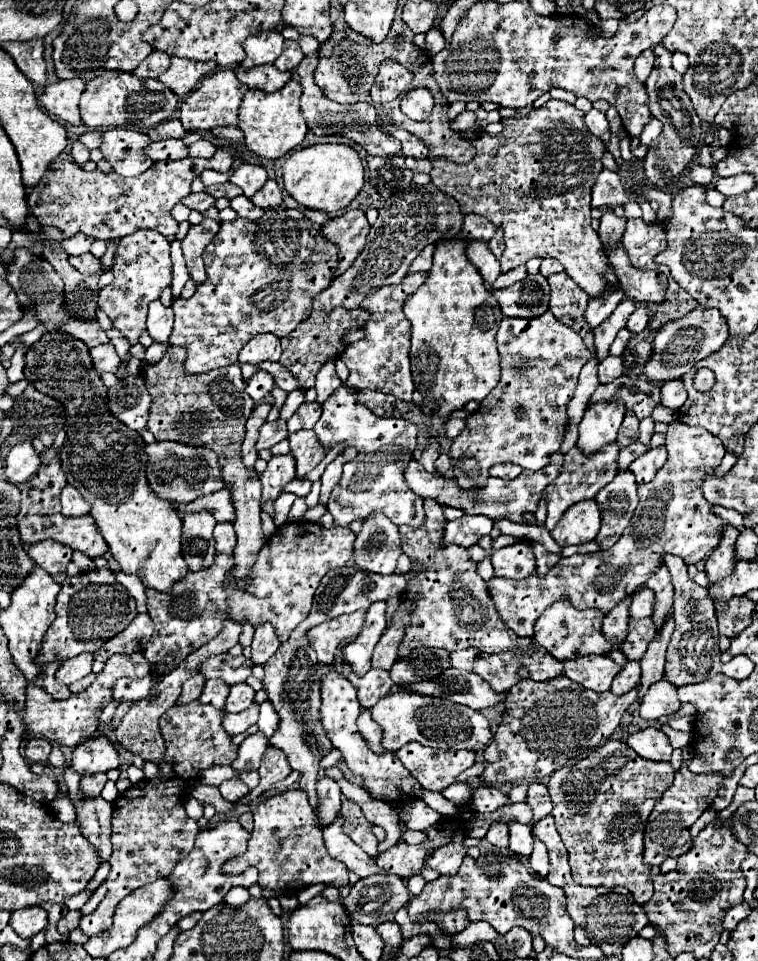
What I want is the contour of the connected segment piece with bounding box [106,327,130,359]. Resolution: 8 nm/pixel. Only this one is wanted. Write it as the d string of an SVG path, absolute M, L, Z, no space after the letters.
M116 327L108 329L108 331L106 331L106 335L108 335L110 343L116 347L116 353L120 355L120 359L126 359L128 351L130 351L130 343L128 343L128 339L126 339L126 337L116 329Z

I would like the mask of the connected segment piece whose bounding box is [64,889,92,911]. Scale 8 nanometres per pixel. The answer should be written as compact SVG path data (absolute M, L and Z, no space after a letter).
M84 889L84 891L80 891L78 895L72 895L72 897L68 897L66 901L64 901L64 905L68 907L68 909L82 909L84 905L86 905L86 901L92 897L92 891L90 889Z

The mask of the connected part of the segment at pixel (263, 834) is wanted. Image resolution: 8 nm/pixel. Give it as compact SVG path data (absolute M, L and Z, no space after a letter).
M288 789L258 803L254 811L254 831L244 859L258 869L260 887L280 893L298 893L302 887L314 883L334 887L348 885L348 869L328 855L320 827L316 827L314 809L308 803L308 795L300 789Z

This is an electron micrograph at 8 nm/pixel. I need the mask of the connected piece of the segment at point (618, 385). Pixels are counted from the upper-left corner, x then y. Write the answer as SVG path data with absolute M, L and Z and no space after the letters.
M622 375L608 385L600 385L592 395L592 401L622 399L628 411L634 411L638 419L650 417L654 407L660 405L660 387L652 381L638 379L632 375Z

